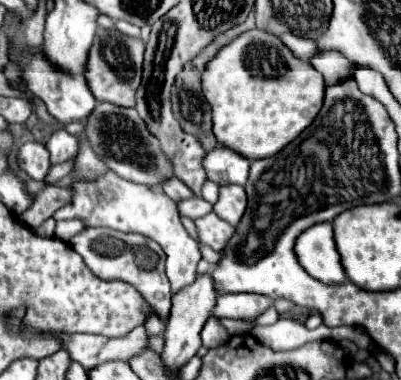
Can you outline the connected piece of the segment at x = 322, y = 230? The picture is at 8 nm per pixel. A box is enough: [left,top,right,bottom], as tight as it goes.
[294,221,346,285]

